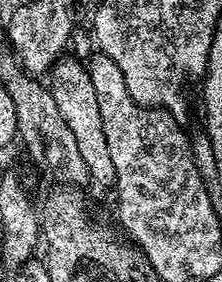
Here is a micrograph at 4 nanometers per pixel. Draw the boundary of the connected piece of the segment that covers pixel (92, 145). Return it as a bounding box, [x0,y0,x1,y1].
[47,55,117,187]

